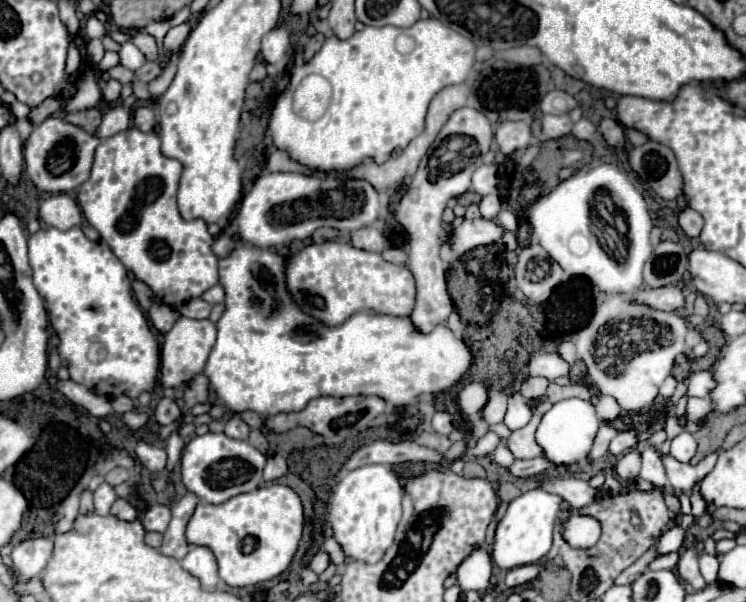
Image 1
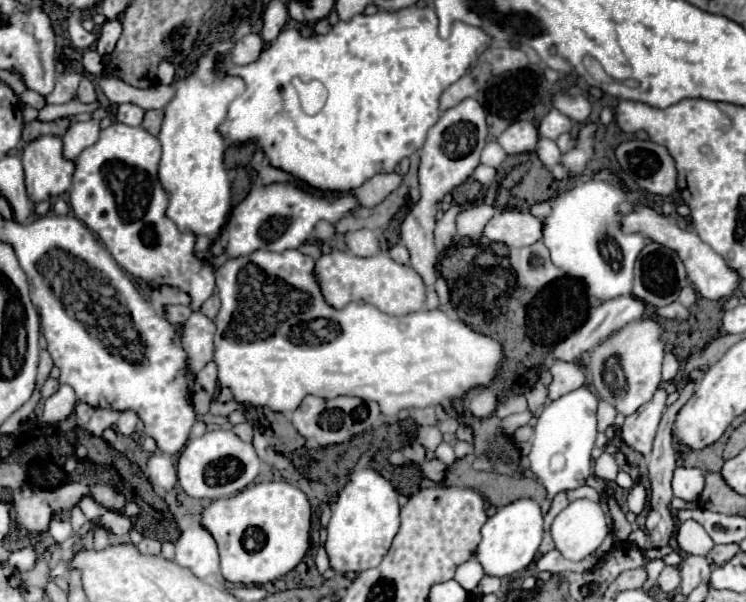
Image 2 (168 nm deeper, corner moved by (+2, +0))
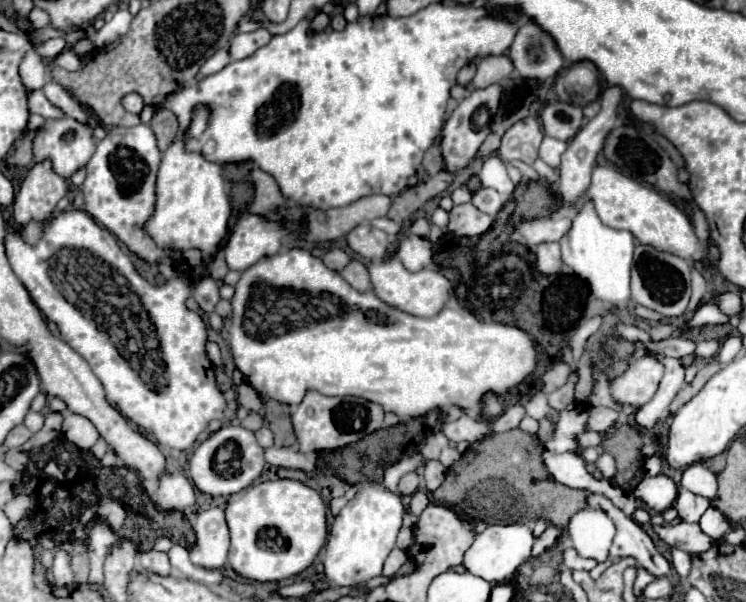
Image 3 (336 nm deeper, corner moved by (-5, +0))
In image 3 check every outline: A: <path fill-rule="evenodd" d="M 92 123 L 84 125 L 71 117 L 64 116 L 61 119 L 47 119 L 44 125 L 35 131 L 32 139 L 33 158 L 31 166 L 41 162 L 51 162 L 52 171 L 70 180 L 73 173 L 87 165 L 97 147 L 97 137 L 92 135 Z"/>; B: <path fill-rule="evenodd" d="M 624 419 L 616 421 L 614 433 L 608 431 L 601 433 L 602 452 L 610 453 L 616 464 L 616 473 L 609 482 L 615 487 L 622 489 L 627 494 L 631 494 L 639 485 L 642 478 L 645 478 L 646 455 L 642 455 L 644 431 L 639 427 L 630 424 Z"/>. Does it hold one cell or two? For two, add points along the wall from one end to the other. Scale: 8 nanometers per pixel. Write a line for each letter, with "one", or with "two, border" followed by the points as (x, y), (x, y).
A: one
B: one

